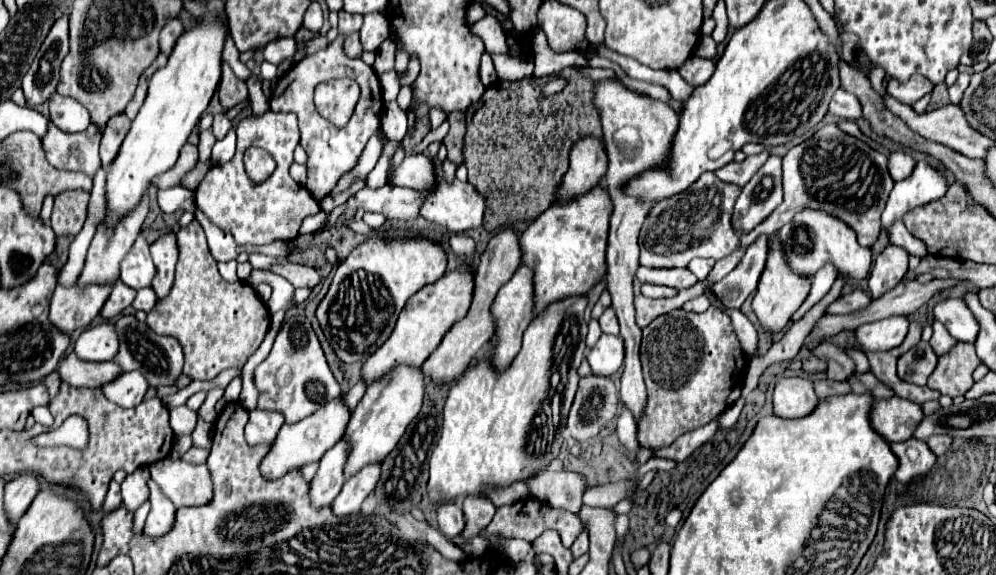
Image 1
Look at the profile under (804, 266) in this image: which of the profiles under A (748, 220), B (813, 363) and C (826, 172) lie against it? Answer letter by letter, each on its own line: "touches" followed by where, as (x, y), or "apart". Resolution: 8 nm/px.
A: apart
B: apart
C: touches (833, 215)

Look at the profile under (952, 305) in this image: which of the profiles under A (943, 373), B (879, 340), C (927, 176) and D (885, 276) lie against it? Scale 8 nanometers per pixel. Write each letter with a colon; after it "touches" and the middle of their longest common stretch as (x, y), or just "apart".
A: touches (966, 342)
B: apart
C: apart
D: apart

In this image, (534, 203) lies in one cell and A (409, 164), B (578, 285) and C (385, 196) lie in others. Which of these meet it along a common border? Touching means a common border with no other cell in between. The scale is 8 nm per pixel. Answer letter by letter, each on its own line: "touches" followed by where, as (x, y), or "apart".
A: apart
B: touches (543, 212)
C: apart

